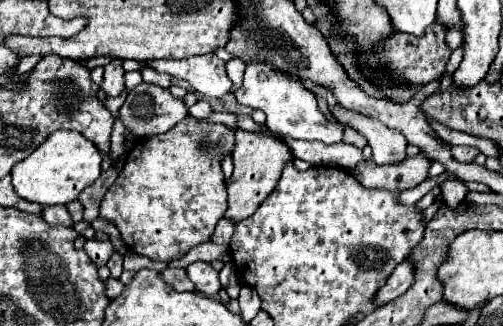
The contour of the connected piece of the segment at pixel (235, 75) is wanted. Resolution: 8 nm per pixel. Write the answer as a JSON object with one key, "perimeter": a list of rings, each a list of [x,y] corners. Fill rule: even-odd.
{"perimeter":[[[234,58],[234,60],[230,60],[230,62],[226,64],[226,68],[228,68],[228,78],[232,80],[232,92],[236,92],[236,90],[242,86],[242,76],[244,76],[246,64],[244,64],[242,60]]]}

